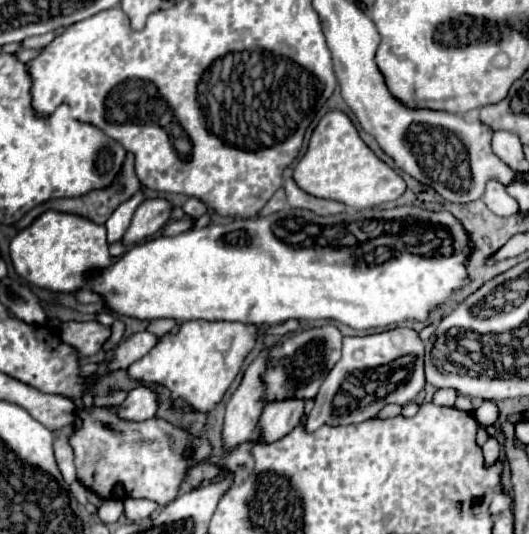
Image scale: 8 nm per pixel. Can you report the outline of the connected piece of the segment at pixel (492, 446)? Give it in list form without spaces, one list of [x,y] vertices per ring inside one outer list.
[[[487,439],[487,443],[481,447],[483,449],[483,459],[485,459],[485,467],[491,467],[497,459],[499,459],[499,451],[501,445],[495,439]]]

